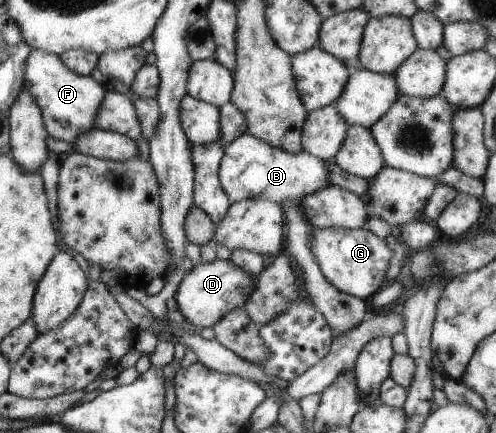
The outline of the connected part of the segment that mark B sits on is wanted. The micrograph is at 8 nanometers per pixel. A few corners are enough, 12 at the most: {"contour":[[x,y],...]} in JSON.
{"contour":[[247,132],[217,173],[231,203],[282,204],[329,184],[325,162]]}

